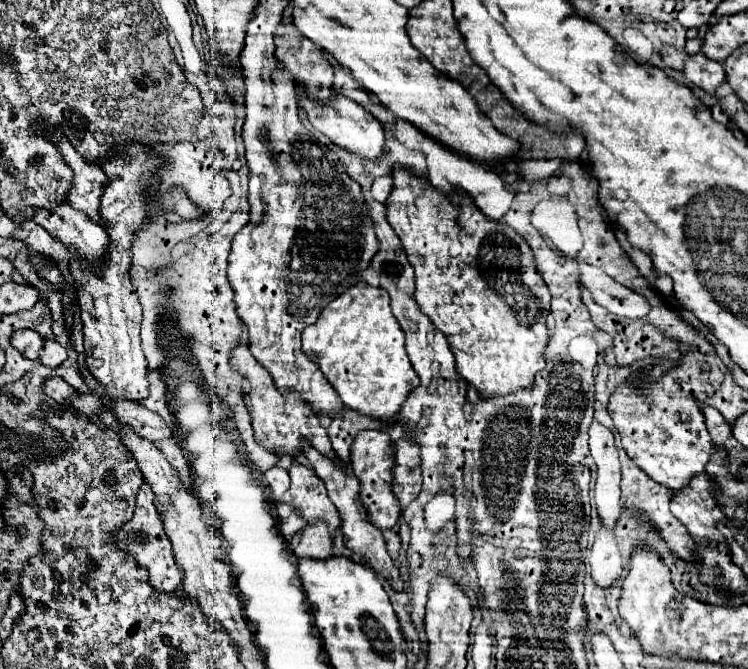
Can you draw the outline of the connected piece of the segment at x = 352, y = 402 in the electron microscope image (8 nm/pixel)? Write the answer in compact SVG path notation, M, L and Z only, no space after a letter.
M358 282L318 316L316 324L302 330L302 350L314 358L340 400L362 416L392 420L408 394L420 384L404 348L404 334L398 326L386 290Z

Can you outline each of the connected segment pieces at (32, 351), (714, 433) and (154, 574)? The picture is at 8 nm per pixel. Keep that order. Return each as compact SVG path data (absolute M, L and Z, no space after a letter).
M16 330L10 336L10 344L28 360L36 360L40 348L44 346L44 338L34 330Z
M698 404L698 406L702 408L708 432L712 436L712 442L714 444L726 444L732 438L732 434L730 434L730 426L724 420L724 416L718 410L714 410L712 406L706 406L706 404Z
M142 486L140 492L138 492L138 498L136 498L136 510L134 510L134 518L122 526L122 532L118 534L116 538L118 546L132 554L140 566L148 568L150 572L150 584L156 588L156 590L162 590L162 592L174 592L184 574L182 574L182 568L178 568L176 560L174 560L174 552L172 552L172 542L170 538L166 536L164 532L164 526L162 526L162 516L158 514L156 506L154 506L154 494L150 490L150 486Z

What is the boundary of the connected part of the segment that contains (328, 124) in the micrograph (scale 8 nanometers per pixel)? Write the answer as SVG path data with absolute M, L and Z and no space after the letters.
M300 94L298 96L298 108L306 114L308 122L320 130L322 134L326 134L334 144L366 156L366 158L382 158L384 156L384 128L382 124L370 114L366 112L360 104L352 102L346 96L332 96L328 104L316 104L308 94Z

